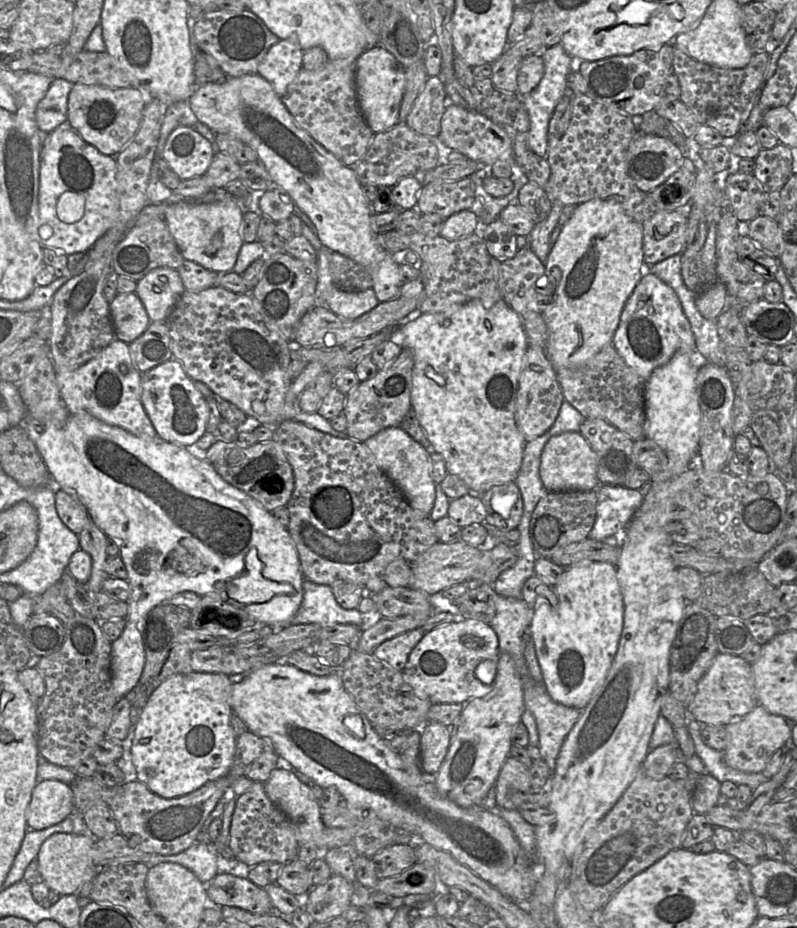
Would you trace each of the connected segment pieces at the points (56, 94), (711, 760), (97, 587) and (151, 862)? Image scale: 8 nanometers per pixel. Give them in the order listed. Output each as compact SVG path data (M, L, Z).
M55 78L52 80L46 95L36 108L36 123L43 133L50 133L68 119L68 97L73 83Z
M687 715L687 728L693 740L696 755L706 766L708 774L715 777L719 782L731 781L737 786L745 784L756 789L768 778L762 772L743 772L727 765L722 752L707 746L701 735L701 723Z
M91 519L78 534L80 548L87 552L92 559L91 574L87 583L84 584L92 595L101 591L102 583L108 577L105 572L105 563L108 557L106 537Z
M235 795L225 805L221 815L222 829L216 840L208 844L194 842L184 851L173 855L152 854L145 864L149 868L163 862L180 864L191 870L202 883L207 885L218 873L219 852L222 853L222 850L229 846L230 826L237 797Z

